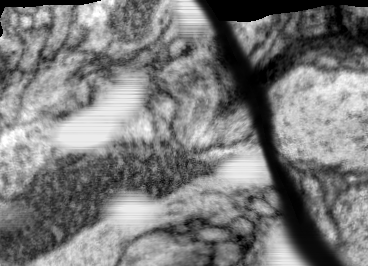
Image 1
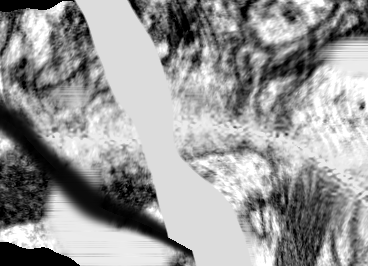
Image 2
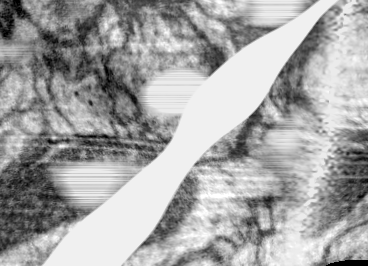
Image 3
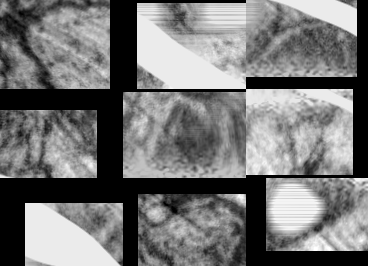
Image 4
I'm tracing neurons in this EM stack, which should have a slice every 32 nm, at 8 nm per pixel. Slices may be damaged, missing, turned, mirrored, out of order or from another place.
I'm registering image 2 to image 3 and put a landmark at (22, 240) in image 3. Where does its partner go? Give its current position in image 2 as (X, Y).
(27, 219)

